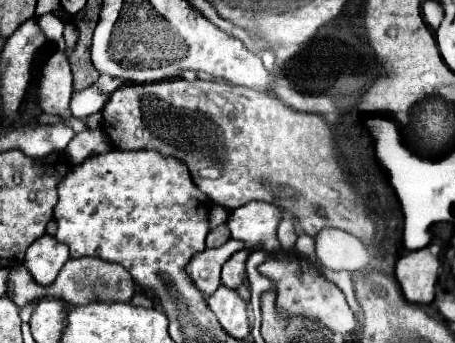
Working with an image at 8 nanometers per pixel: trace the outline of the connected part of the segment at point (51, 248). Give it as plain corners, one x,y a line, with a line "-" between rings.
51,235
39,237
33,245
29,245
25,255
25,267
39,285
51,285
67,261
69,261
67,245
59,243

